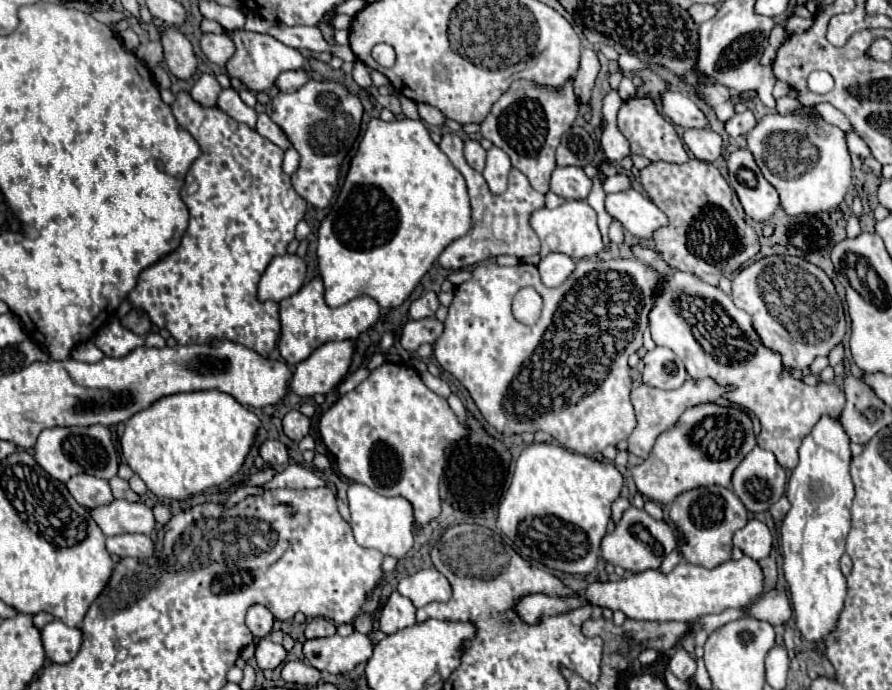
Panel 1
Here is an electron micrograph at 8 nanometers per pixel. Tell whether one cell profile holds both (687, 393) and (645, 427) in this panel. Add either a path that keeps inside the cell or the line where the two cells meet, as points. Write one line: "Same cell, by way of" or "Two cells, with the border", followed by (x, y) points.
Same cell, by way of (664, 406), (653, 413)

